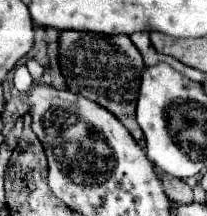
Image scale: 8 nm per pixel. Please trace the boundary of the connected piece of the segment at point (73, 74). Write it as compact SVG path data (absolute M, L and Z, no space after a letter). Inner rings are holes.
M60 32L60 68L68 82L68 90L94 100L96 104L108 108L138 140L142 140L142 130L138 128L134 108L140 88L140 76L144 70L142 56L128 36L106 36L96 32Z

